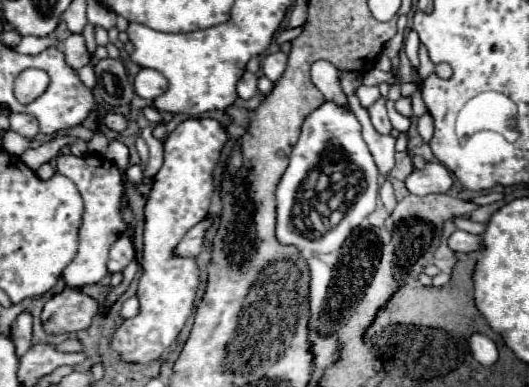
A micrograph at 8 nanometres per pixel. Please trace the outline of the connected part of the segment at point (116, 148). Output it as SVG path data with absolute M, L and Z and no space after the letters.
M117 139L109 141L109 147L107 147L107 155L105 157L119 167L119 171L123 175L123 183L127 183L127 175L125 175L125 171L129 167L129 149L127 149L127 145L121 143L121 141L117 141Z

